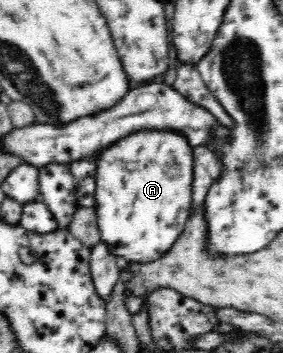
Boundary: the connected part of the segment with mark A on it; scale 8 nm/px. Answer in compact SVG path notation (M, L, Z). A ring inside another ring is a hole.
M138 131L111 144L98 159L93 204L108 254L129 264L162 258L185 230L191 212L192 146L174 131Z

